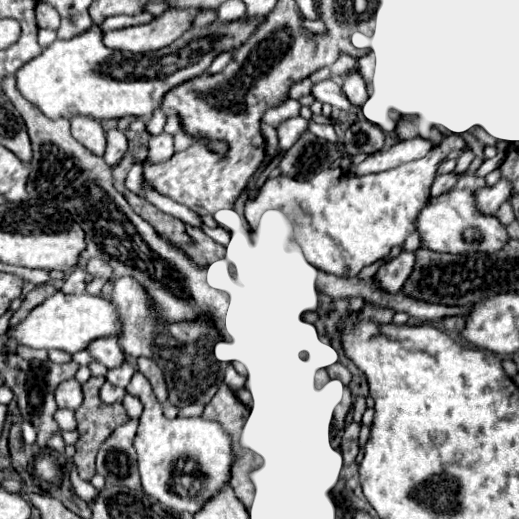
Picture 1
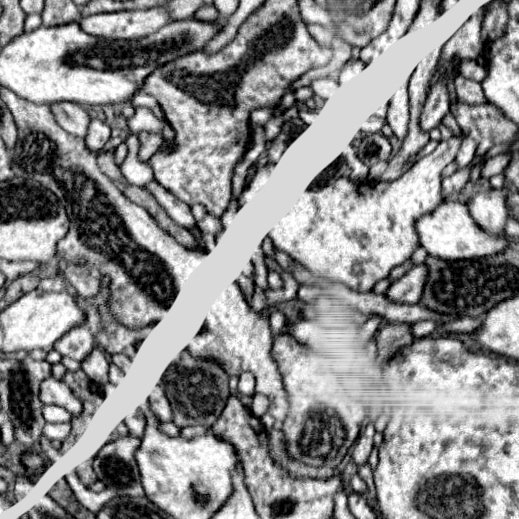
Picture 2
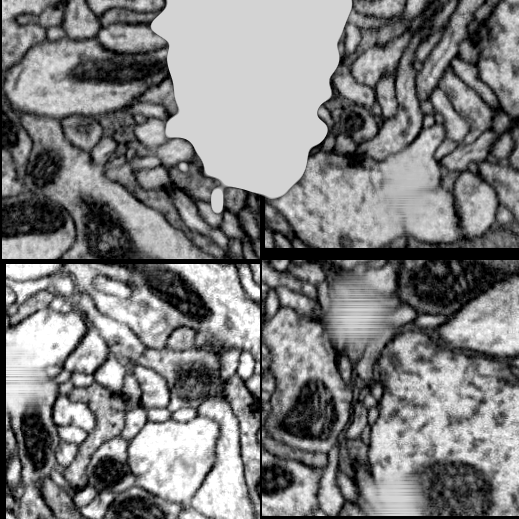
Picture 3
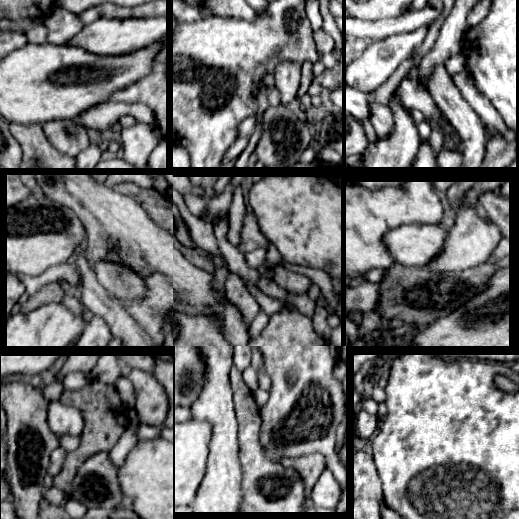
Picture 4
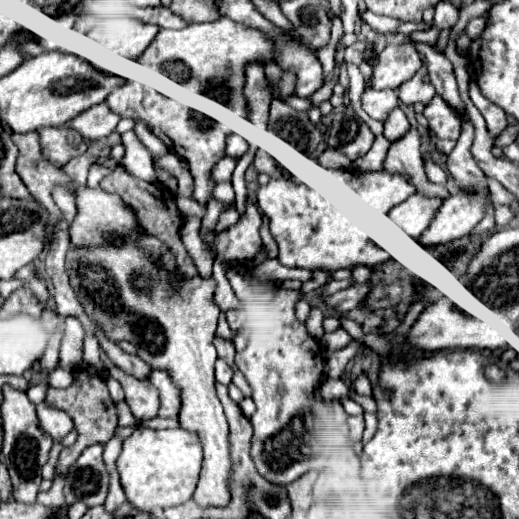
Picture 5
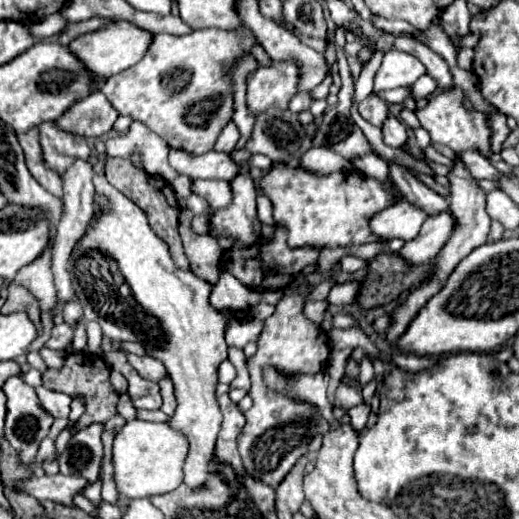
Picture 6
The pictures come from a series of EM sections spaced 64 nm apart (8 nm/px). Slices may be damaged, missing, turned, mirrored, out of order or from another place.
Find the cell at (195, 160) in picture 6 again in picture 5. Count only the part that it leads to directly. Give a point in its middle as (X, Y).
(223, 172)

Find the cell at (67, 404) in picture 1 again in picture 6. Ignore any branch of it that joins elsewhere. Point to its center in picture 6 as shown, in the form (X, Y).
(57, 404)

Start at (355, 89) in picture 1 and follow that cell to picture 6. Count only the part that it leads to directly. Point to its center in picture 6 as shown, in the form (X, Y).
(400, 70)

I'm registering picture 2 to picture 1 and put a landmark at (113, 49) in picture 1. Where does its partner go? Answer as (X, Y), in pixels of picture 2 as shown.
(97, 34)

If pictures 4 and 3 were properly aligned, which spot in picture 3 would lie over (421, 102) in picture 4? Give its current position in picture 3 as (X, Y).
(425, 92)

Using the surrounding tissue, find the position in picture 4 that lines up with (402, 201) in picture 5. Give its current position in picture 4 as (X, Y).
(390, 227)

